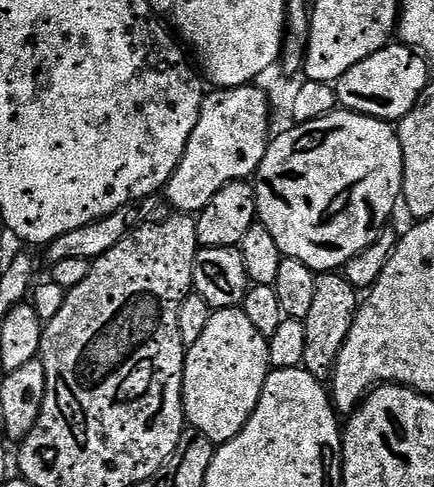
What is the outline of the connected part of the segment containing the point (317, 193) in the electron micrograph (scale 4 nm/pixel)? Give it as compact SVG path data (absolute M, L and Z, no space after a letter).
M338 109L333 111L329 115L324 115L323 117L319 117L315 121L311 121L310 123L298 123L296 125L290 126L290 131L285 131L281 136L274 138L269 145L269 151L266 153L263 161L261 162L261 169L259 172L259 179L262 179L262 183L258 182L256 184L257 188L257 213L259 216L259 222L261 222L267 230L271 233L273 237L275 237L275 243L279 245L279 249L281 250L282 256L288 257L290 259L294 259L295 261L303 261L303 265L307 265L314 271L314 273L337 273L342 269L345 269L350 261L356 257L356 255L361 255L365 250L367 250L374 243L378 242L382 238L385 226L388 225L389 222L393 219L393 214L396 213L397 207L399 211L399 204L402 202L403 196L401 194L401 186L403 185L403 181L405 180L405 166L403 165L403 149L401 148L401 142L399 141L399 137L397 136L397 132L395 130L394 124L392 122L386 121L384 119L376 119L375 117L367 117L366 115L360 115L359 113L355 113L354 111L347 111L344 109Z

